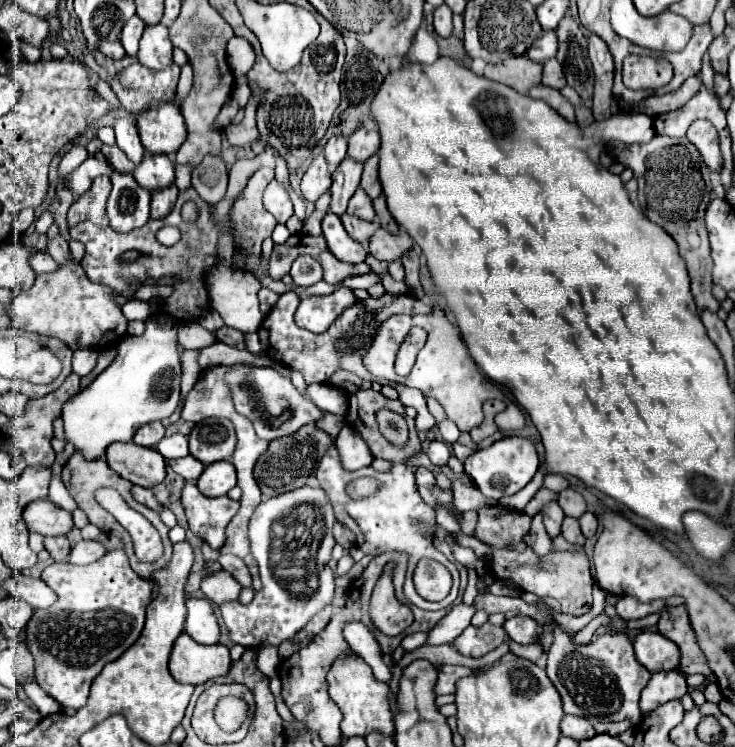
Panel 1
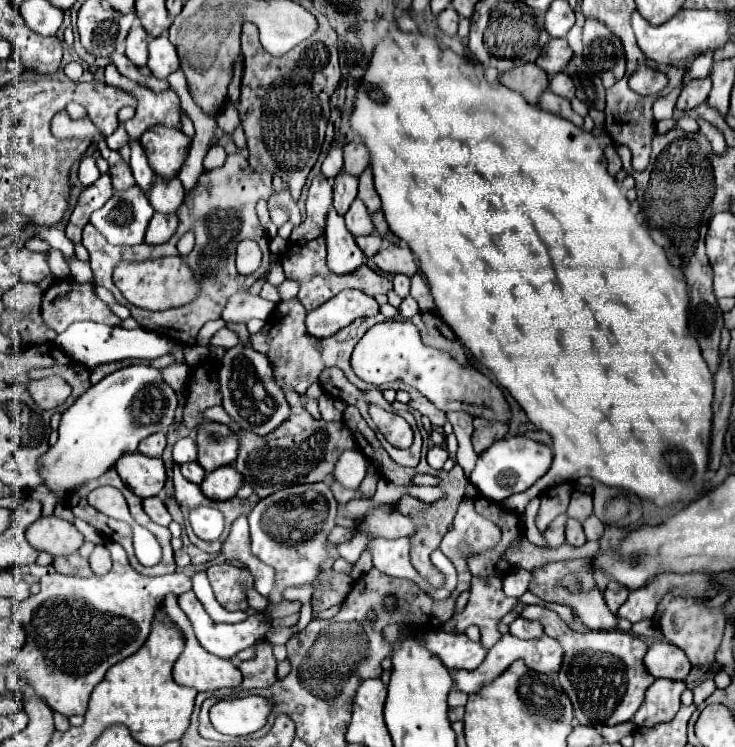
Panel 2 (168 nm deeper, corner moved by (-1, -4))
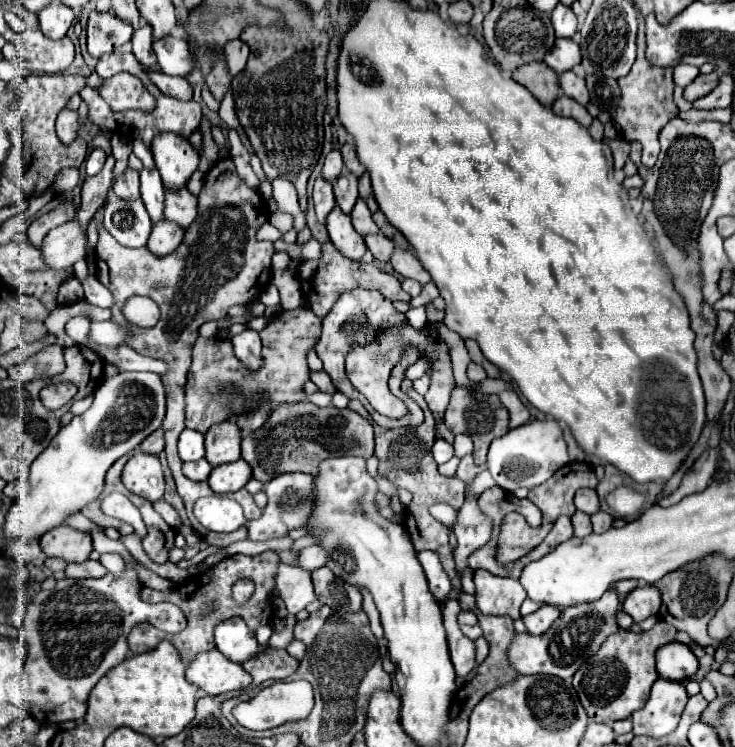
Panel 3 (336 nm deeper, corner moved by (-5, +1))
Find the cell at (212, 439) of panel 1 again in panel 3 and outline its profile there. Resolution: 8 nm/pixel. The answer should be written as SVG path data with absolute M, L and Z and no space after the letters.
M231 421L219 423L205 433L205 449L207 449L205 459L213 467L223 465L223 463L233 463L241 459L239 443L241 443L239 427Z

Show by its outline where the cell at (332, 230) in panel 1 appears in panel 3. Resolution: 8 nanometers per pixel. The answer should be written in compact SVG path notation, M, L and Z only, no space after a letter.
M335 207L329 217L327 217L327 231L329 231L329 237L331 237L331 243L349 259L353 261L359 261L367 247L365 247L365 241L363 237L353 229L351 225L351 219L339 209Z

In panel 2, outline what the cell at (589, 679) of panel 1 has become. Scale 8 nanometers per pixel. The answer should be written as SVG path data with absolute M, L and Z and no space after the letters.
M525 604L521 618L541 622L545 634L559 640L563 648L563 664L559 668L557 680L567 692L575 710L575 718L581 724L589 724L593 728L615 726L635 716L645 698L645 690L655 682L655 678L643 666L647 644L641 638L621 630L581 634L571 630L553 610L537 604Z

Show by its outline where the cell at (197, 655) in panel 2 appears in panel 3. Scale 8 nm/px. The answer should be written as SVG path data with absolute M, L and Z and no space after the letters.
M219 649L199 653L187 667L187 681L195 683L207 695L245 689L251 685L251 675L237 663L229 661Z

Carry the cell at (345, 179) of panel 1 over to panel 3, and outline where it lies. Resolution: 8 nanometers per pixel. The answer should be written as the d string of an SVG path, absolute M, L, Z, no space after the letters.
M347 169L339 175L339 179L333 181L333 191L335 191L335 199L337 205L349 215L359 193L357 193L357 177L351 175Z

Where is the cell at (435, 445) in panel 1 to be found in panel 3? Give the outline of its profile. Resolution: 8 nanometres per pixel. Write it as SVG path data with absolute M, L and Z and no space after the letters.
M437 439L433 445L433 457L437 463L445 463L453 457L453 445L447 443L445 439Z

